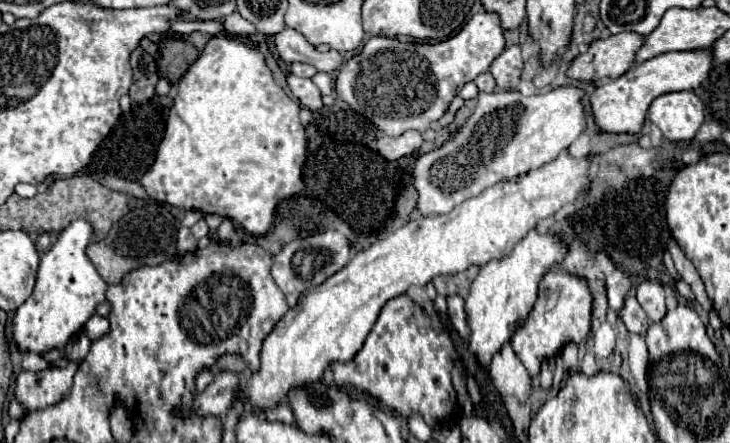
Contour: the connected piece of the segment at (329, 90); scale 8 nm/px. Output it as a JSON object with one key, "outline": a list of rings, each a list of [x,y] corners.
{"outline":[[[317,72],[317,74],[313,76],[313,82],[319,86],[321,94],[333,94],[333,86],[335,86],[335,82],[333,82],[333,78],[331,78],[329,74],[325,74],[325,72]]]}

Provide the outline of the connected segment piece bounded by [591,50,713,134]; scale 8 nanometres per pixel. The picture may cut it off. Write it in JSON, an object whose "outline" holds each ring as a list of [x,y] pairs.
{"outline":[[[709,50],[667,52],[629,68],[623,76],[615,80],[605,80],[591,94],[591,114],[597,124],[597,130],[601,134],[639,134],[645,124],[651,102],[667,92],[695,90],[701,80],[707,78],[711,62],[713,60],[709,56]]]}

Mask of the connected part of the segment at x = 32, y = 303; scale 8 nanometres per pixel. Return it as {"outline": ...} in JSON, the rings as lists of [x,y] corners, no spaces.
{"outline":[[[77,218],[61,230],[53,248],[41,258],[35,290],[27,302],[17,308],[13,318],[13,334],[19,348],[37,354],[51,348],[63,350],[71,336],[81,332],[85,322],[95,314],[95,306],[105,300],[107,284],[85,252],[93,242],[93,234],[93,226],[85,218]]]}

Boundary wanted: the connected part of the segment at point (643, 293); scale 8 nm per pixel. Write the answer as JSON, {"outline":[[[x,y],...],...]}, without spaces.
{"outline":[[[641,282],[637,288],[637,300],[645,310],[649,322],[661,322],[665,316],[665,290],[659,282]]]}

